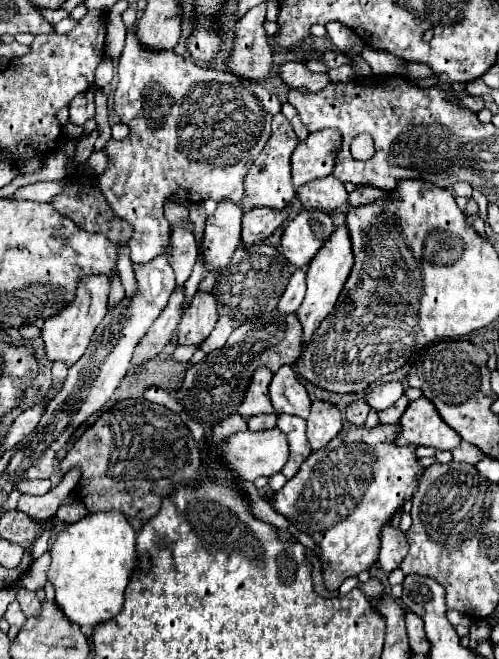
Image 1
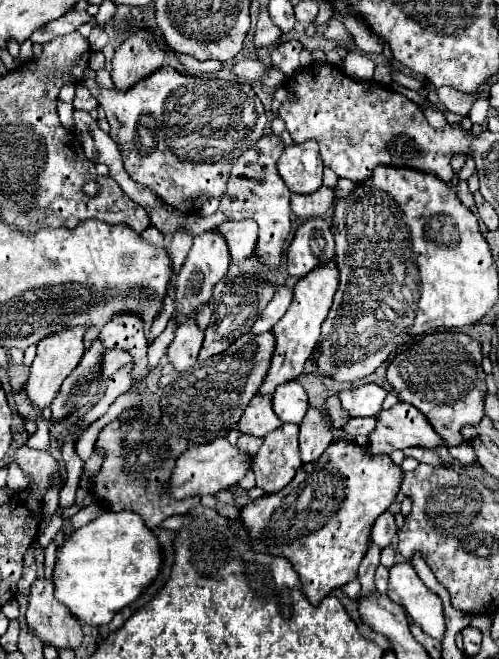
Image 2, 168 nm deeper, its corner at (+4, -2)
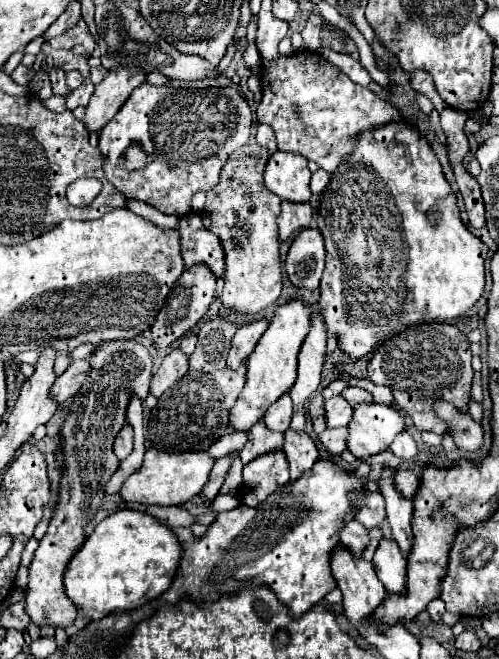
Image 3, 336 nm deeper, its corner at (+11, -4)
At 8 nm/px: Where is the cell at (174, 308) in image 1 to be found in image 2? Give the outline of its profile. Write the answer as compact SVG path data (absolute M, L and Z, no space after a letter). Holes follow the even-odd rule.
M108 350L102 362L102 378L110 378L114 372L118 372L122 366L130 362L132 362L132 356L128 350Z

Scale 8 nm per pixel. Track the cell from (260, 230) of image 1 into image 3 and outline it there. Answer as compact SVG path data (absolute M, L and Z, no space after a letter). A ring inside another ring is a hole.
M187 214L179 222L181 232L181 252L185 260L185 268L203 264L213 270L215 278L221 278L225 268L225 256L221 250L221 242L215 234L211 234L197 214Z

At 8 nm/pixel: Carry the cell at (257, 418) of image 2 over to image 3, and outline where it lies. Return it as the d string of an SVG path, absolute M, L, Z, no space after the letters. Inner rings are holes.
M259 420L249 430L249 442L241 450L243 464L249 464L251 458L257 458L259 454L269 454L269 450L281 450L283 448L283 434L267 430L265 422Z

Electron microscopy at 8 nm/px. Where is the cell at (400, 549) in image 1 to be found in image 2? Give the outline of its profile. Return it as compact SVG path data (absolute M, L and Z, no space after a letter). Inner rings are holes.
M386 510L382 516L378 516L378 520L374 522L372 526L372 542L384 550L386 546L392 544L392 538L396 536L398 528L396 528L396 522L394 522L394 516L390 510Z

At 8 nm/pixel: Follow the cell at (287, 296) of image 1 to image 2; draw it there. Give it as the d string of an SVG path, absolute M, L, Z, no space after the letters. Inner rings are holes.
M284 284L276 290L274 298L270 300L270 304L266 306L266 310L260 314L260 318L254 322L252 326L252 334L260 334L260 332L266 332L266 330L272 330L274 324L286 314L288 306L292 302L292 286Z

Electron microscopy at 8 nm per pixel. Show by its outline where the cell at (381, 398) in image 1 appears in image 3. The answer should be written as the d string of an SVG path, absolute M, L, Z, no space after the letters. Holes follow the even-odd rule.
M333 396L325 400L325 424L327 428L347 426L353 416L353 406L343 396Z

